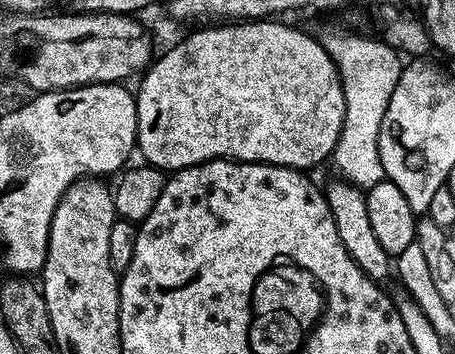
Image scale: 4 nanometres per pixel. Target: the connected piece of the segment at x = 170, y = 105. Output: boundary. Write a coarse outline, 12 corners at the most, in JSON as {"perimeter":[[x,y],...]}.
{"perimeter":[[198,28],[144,70],[136,148],[310,171],[344,119],[313,35]]}

